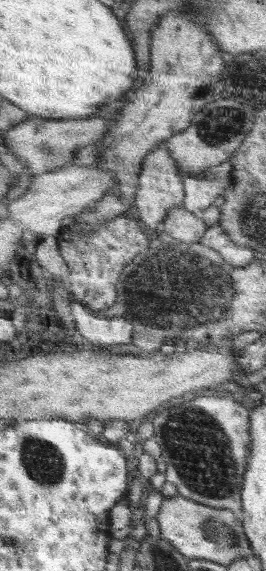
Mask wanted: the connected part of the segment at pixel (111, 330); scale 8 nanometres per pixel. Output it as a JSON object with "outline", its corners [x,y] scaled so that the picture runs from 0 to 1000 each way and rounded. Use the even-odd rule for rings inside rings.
{"outline":[[[278,527],[274,548],[286,552],[293,580],[316,587],[327,606],[406,613],[414,604],[462,604],[500,597],[500,566],[462,555],[395,557],[320,532]]]}

